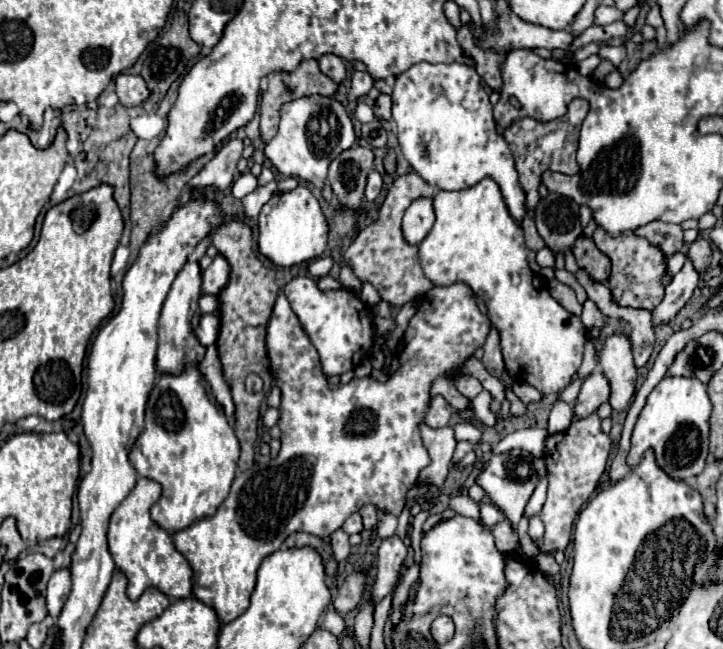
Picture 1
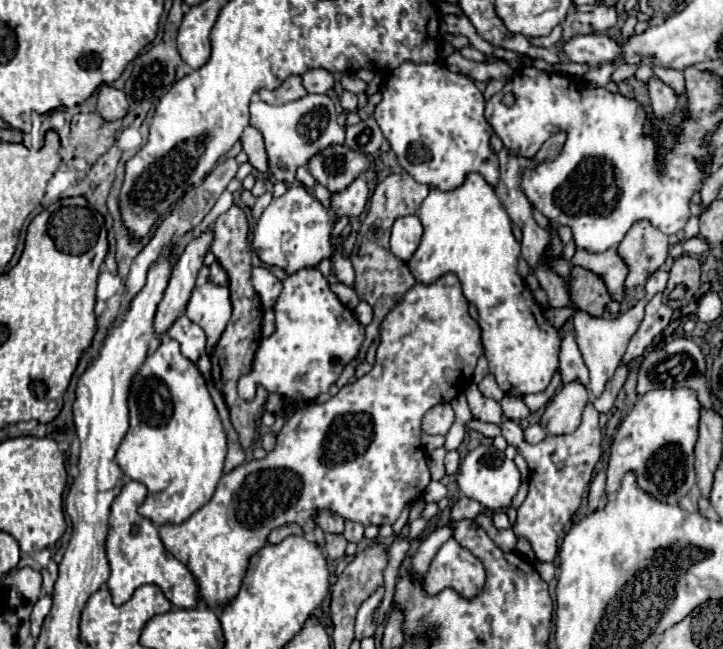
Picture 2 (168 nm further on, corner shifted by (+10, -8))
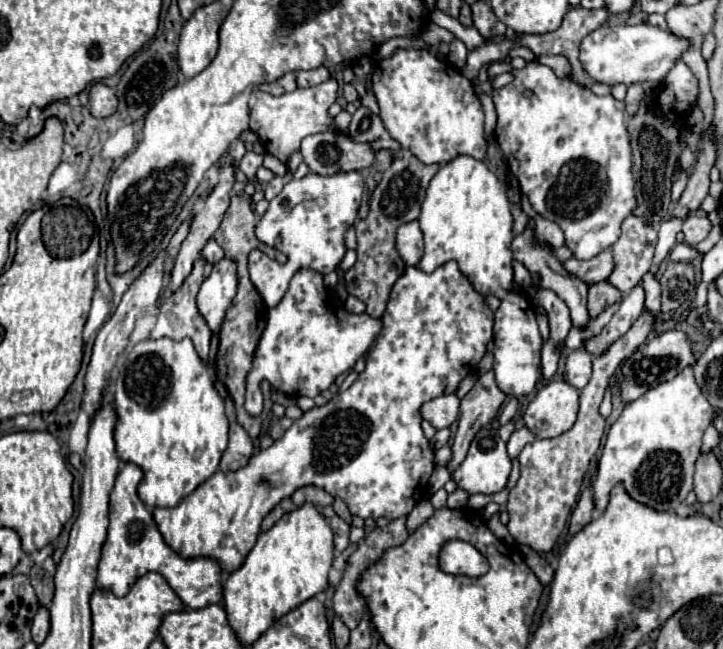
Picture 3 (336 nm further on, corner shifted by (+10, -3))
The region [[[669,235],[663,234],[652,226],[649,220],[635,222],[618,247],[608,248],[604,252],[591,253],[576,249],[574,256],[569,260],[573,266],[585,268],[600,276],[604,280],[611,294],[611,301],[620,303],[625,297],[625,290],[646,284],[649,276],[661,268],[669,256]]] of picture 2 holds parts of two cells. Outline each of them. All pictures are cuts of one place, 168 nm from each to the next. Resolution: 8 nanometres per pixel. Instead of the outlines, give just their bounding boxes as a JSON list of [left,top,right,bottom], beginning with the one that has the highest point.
[[617,220,669,289],[569,247,628,303]]

